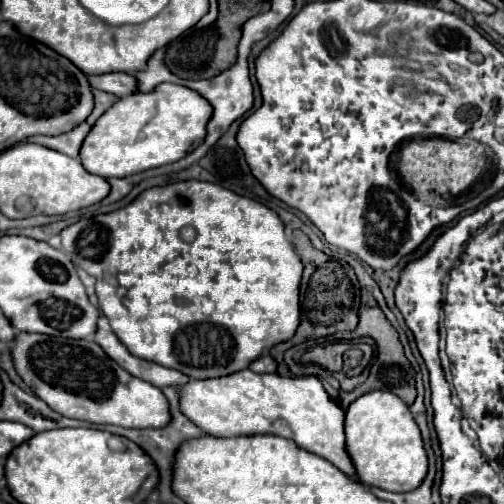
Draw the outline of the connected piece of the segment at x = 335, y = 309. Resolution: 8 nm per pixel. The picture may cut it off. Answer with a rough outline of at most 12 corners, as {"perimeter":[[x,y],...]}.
{"perimeter":[[302,230],[302,324],[270,350],[284,376],[286,348],[358,324],[360,284],[350,264],[316,250]]}

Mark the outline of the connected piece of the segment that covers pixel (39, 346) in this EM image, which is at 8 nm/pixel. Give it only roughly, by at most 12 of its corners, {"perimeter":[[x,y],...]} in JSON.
{"perimeter":[[20,332],[12,358],[66,418],[172,420],[156,386],[94,340]]}

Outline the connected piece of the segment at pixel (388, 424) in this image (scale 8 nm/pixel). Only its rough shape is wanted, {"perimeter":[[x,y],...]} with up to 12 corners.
{"perimeter":[[368,392],[346,410],[358,480],[412,492],[428,454],[410,408]]}

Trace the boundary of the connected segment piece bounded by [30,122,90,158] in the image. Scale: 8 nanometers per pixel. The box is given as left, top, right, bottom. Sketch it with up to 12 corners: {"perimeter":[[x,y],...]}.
{"perimeter":[[82,122],[62,136],[32,136],[34,144],[78,158],[90,126]]}

